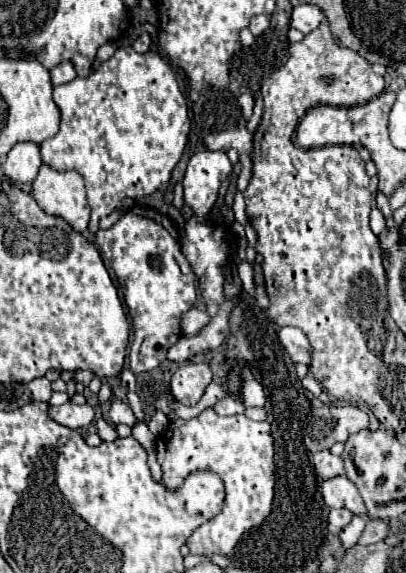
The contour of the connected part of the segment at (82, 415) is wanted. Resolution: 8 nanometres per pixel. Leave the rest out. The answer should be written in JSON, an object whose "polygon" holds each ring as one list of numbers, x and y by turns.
{"polygon":[[67,402,63,406,49,406,49,416,67,426,67,428,87,428,93,420,95,420,95,410,91,404,73,404,73,402]]}

